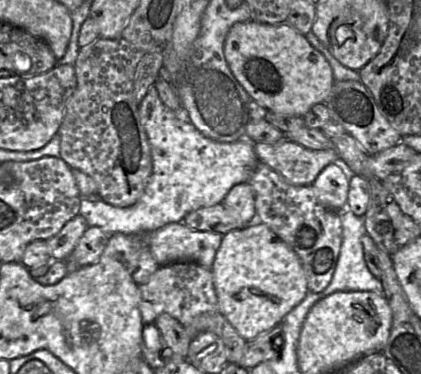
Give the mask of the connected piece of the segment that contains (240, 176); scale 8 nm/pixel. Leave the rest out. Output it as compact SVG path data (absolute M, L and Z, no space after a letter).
M154 85L151 87L154 95L155 93L157 95L157 103L144 125L147 125L145 131L149 138L152 173L142 196L129 207L114 206L99 198L82 197L80 201L79 214L85 218L88 226L100 228L108 237L115 233L149 234L166 224L183 222L188 213L201 207L221 203L233 186L248 182L260 162L254 151L254 144L258 142L253 141L247 135L235 142L227 143L207 138L190 122L184 108L182 111L171 110L161 101L156 87Z

